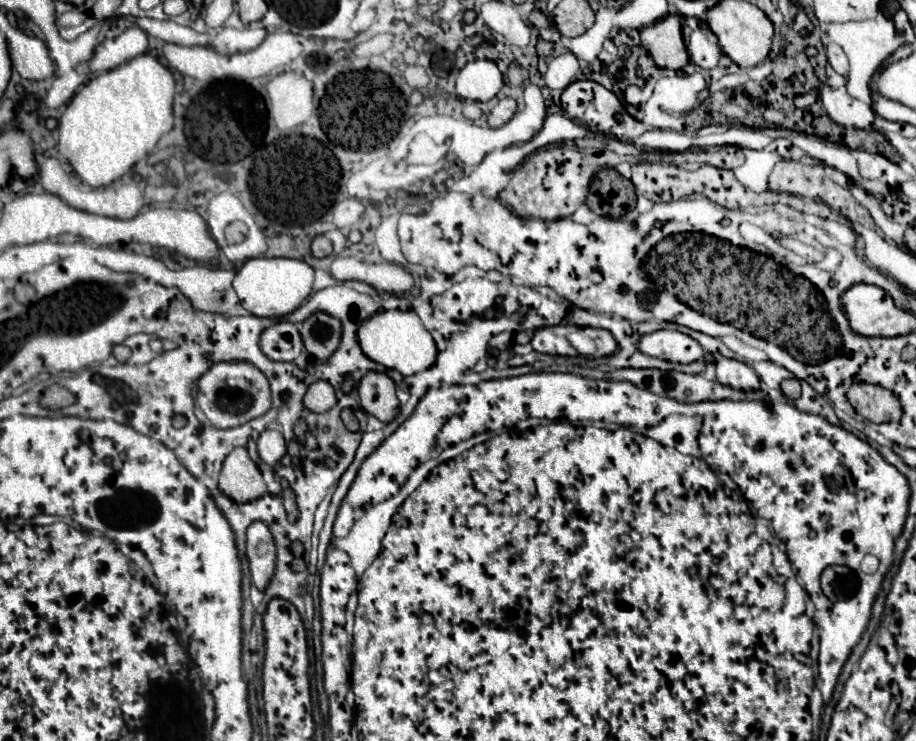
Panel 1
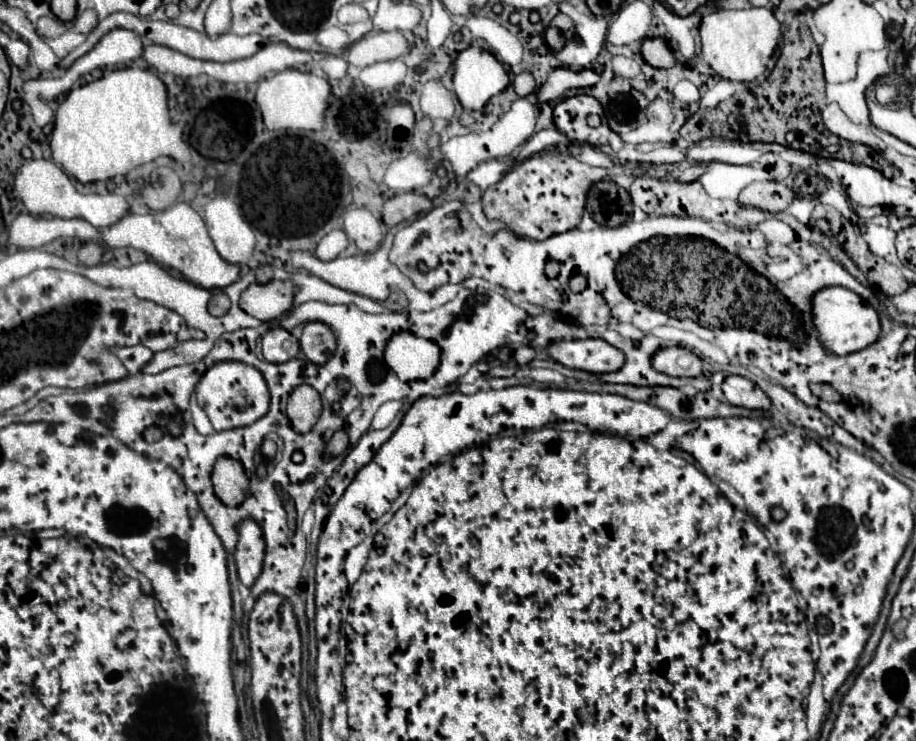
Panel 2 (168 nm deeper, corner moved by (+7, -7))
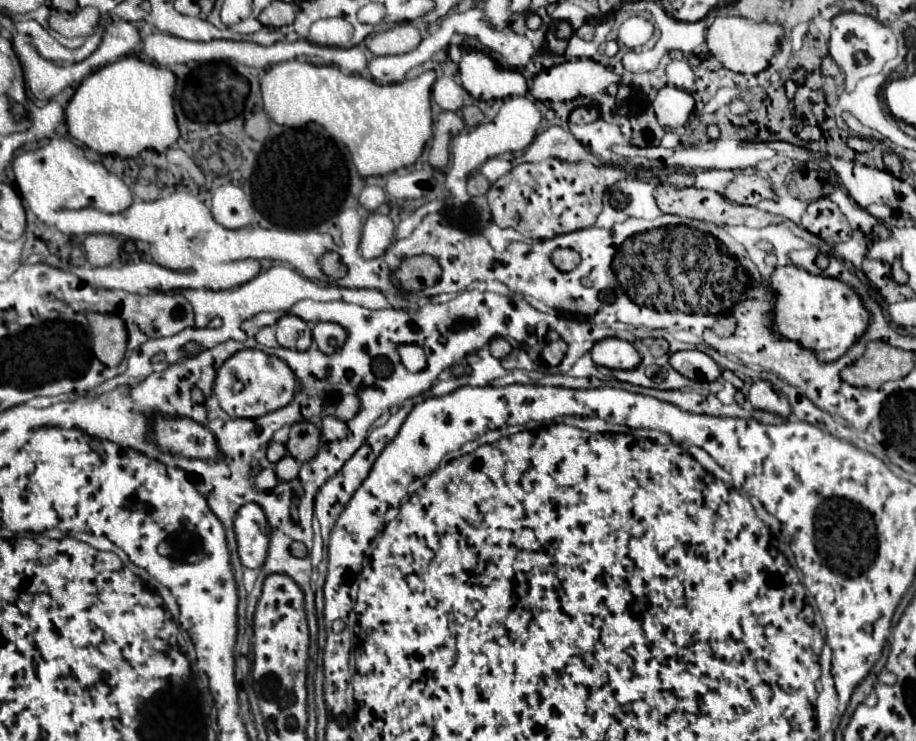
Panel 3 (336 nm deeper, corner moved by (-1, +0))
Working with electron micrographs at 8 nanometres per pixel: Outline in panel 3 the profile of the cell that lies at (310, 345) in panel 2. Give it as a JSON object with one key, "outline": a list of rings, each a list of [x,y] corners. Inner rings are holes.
{"outline":[[[317,322],[313,326],[313,340],[323,354],[335,354],[345,344],[347,332],[335,322]]]}

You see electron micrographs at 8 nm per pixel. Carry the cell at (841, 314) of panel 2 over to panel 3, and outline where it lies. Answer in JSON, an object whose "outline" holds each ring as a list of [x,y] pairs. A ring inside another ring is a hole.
{"outline":[[[781,266],[771,276],[771,286],[777,292],[775,310],[773,310],[773,314],[775,314],[773,320],[775,320],[777,332],[789,340],[799,342],[805,348],[811,348],[821,362],[833,362],[833,360],[841,358],[869,328],[871,312],[865,308],[861,296],[849,284],[845,284],[837,278],[815,276],[815,274],[809,274],[805,270],[795,268],[795,266]]]}

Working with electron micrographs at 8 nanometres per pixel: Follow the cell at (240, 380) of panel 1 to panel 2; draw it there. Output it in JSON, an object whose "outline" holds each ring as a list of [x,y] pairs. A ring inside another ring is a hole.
{"outline":[[[241,361],[215,363],[199,381],[195,393],[197,393],[197,403],[211,419],[215,431],[225,431],[255,423],[269,411],[269,401],[271,401],[263,373]]]}

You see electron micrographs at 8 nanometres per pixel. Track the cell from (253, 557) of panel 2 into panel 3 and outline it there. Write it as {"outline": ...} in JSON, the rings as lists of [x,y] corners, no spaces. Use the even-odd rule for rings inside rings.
{"outline":[[[245,504],[235,516],[235,534],[239,544],[239,558],[247,568],[261,568],[267,558],[269,532],[267,518],[259,504]]]}

